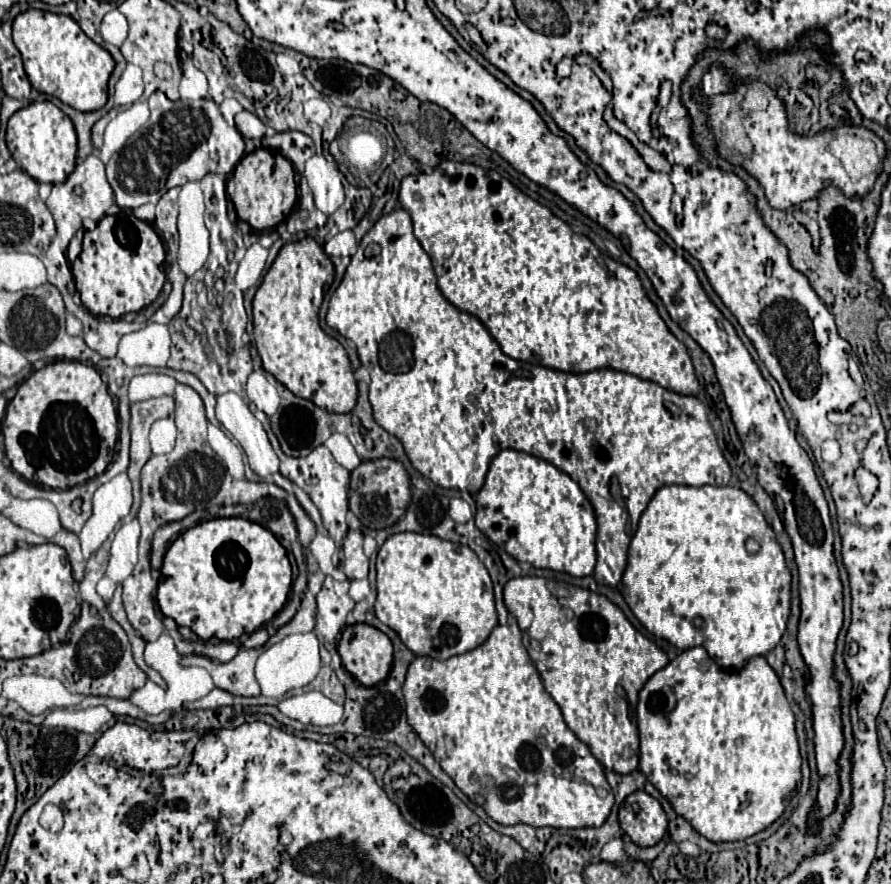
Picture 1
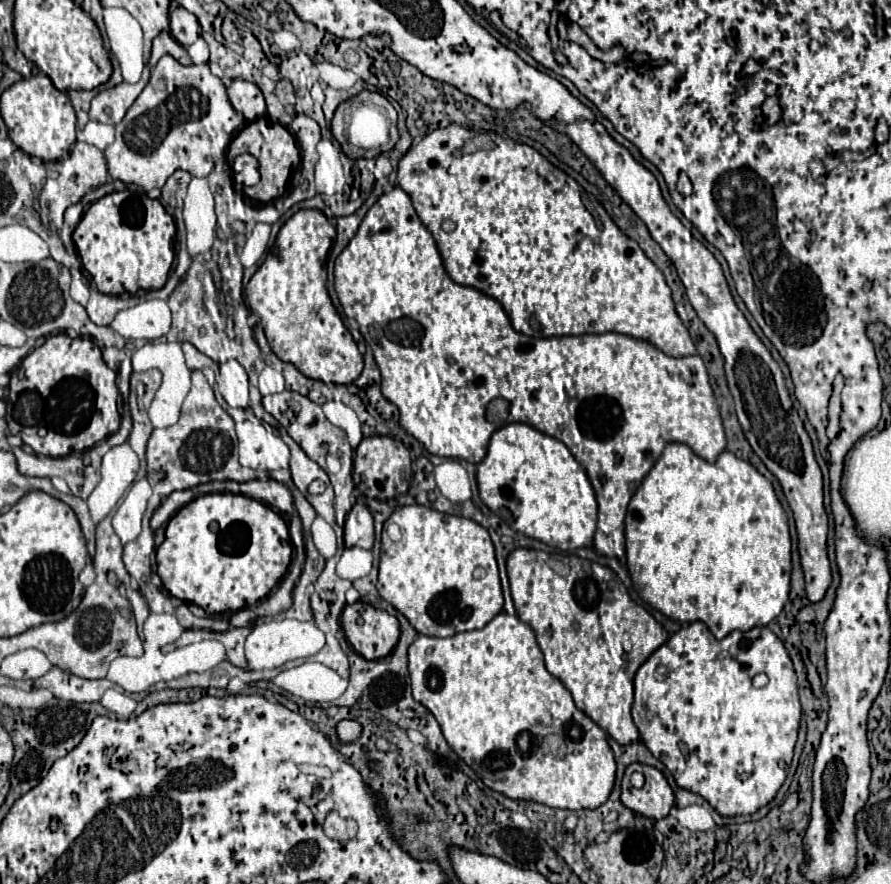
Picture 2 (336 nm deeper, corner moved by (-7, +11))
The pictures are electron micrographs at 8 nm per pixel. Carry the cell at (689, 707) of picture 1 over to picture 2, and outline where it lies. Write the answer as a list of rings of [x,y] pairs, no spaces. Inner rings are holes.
[[[689,623],[663,643],[637,669],[633,721],[647,749],[673,773],[679,787],[695,791],[723,817],[751,815],[767,805],[787,777],[797,743],[802,708],[797,693],[797,677],[789,653],[781,639],[767,627],[751,631],[733,631],[725,639],[715,639],[705,623]],[[765,673],[767,685],[757,689],[753,677]],[[645,705],[655,711],[651,721],[645,719]]]

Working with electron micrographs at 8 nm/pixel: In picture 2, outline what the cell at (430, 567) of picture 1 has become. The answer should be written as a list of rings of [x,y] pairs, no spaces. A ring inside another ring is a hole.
[[[403,505],[385,521],[377,591],[385,601],[389,601],[399,613],[409,619],[417,633],[433,637],[451,637],[461,631],[481,629],[503,609],[495,549],[487,529],[473,519],[439,513],[423,505]],[[393,525],[399,529],[397,541],[389,535],[389,527]]]

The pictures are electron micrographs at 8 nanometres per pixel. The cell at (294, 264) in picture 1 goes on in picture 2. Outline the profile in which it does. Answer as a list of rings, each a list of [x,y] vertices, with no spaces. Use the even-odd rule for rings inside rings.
[[[301,209],[291,219],[285,221],[285,225],[279,229],[275,245],[267,253],[265,261],[257,269],[257,273],[249,279],[245,291],[247,291],[247,305],[249,309],[261,319],[263,331],[267,335],[267,341],[273,349],[273,353],[287,363],[293,363],[303,375],[311,379],[321,379],[323,383],[341,383],[349,385],[353,383],[361,371],[363,371],[363,357],[343,325],[337,309],[333,307],[329,293],[327,293],[327,253],[331,249],[331,243],[335,239],[335,227],[327,221],[323,211],[319,209]]]

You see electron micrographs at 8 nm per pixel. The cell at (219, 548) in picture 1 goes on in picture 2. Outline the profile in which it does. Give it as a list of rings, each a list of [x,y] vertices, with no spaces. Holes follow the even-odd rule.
[[[209,493],[181,507],[167,523],[165,541],[157,549],[157,573],[173,597],[203,607],[207,615],[231,613],[261,601],[287,573],[291,553],[287,523],[271,507],[245,495]]]

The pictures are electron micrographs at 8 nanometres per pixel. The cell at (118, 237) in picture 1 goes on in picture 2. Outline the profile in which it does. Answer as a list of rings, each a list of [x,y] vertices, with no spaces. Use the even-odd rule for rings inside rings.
[[[113,191],[99,201],[95,201],[79,221],[79,225],[73,231],[73,241],[79,249],[81,263],[93,277],[97,289],[101,293],[121,295],[123,289],[127,293],[137,293],[139,289],[159,289],[165,285],[169,269],[175,259],[173,251],[173,237],[175,237],[175,221],[165,211],[165,207],[157,199],[149,199],[145,191]]]

